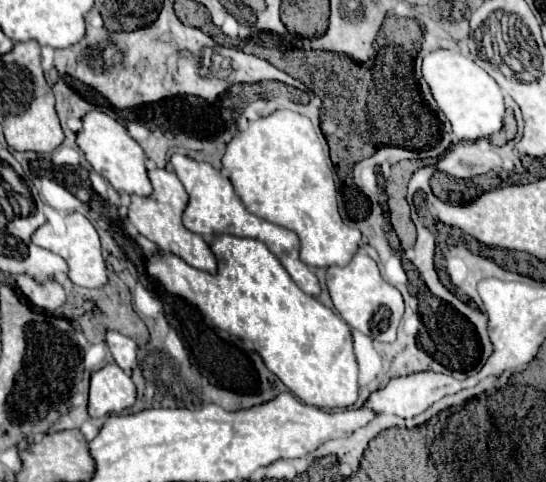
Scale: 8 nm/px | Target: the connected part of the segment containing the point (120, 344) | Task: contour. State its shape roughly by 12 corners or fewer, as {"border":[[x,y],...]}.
{"border":[[107,332],[115,362],[131,372],[137,364],[135,340]]}

